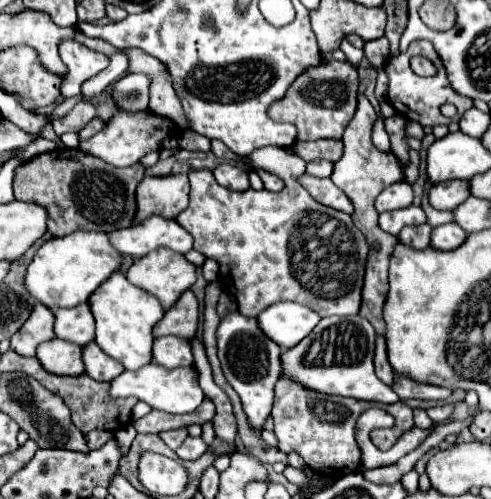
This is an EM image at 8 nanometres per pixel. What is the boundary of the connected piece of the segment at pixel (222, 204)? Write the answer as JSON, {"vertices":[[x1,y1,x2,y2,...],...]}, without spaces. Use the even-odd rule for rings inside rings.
{"vertices":[[266,146,256,149,250,154,250,156,244,156,252,168,268,168,272,174,279,176,285,183,284,190,280,192,268,192,268,190,244,190,244,192,234,192,234,190,228,190,224,186,218,186,218,182,214,180,212,172,210,170,192,170,188,174,190,178,190,206,178,214,178,224,188,230,194,238,194,250,202,252,206,258,212,258,220,264,220,284,230,284,228,290,232,290,236,302,238,302,238,310,242,310,242,314,246,316,258,316,264,308,276,304,276,302,300,302,300,300,310,300,310,302,302,302,302,306,310,306,314,312,318,312,320,316,352,316,352,314,358,314,360,310,360,290,362,290,362,278,364,278,364,264,366,264,366,254,368,254,368,244,362,236,362,232,352,224,352,218,344,212,338,212,338,210,332,210,328,206,322,206,318,202,314,202,314,198,310,198,310,194,306,194,306,190,300,186,298,182,298,174,303,174,306,170,306,162,302,160,296,154,288,154,286,149,277,146],[312,224,312,240,306,240,304,238,304,228],[296,272,300,272,300,276,310,276,310,290,306,286,302,286,302,282,296,278]]}

